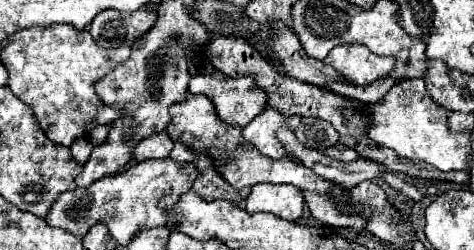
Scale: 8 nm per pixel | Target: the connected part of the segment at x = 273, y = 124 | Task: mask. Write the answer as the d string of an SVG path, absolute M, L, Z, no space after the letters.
M267 106L267 110L261 112L261 116L253 118L249 126L243 128L245 140L249 140L261 154L269 158L287 158L289 152L285 146L277 140L277 130L287 126L289 130L295 130L301 124L301 116L283 116L279 110L273 110Z

